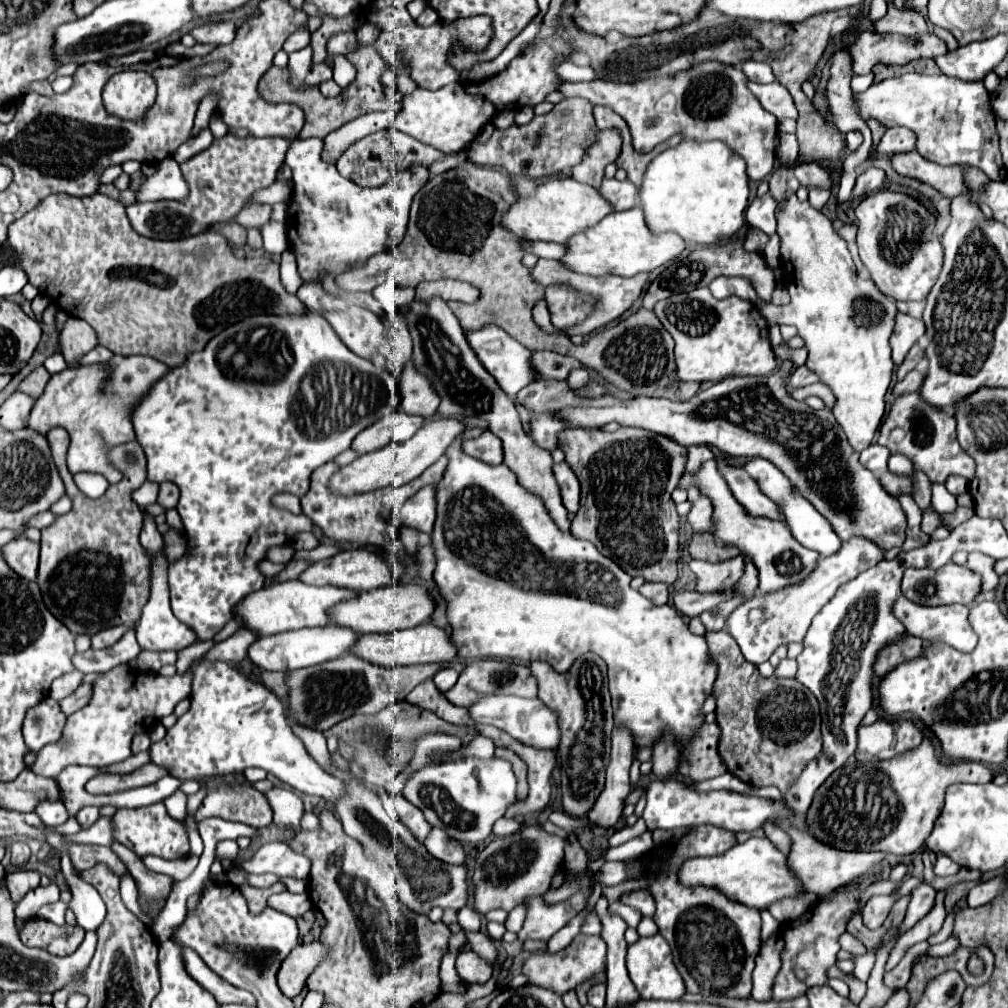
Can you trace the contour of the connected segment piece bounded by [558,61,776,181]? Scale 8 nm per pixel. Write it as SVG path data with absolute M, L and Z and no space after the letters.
M704 61L700 65L694 65L694 69L680 71L672 77L668 75L658 75L650 79L642 79L636 83L614 83L614 81L592 81L592 83L568 83L560 85L560 93L566 97L584 97L592 105L606 105L614 109L626 123L632 135L632 145L634 151L638 153L648 153L652 151L658 143L670 139L672 135L680 133L686 141L712 141L718 139L726 143L734 153L740 153L740 157L748 163L748 177L750 181L762 181L764 177L770 175L774 167L774 137L776 137L776 117L764 111L758 103L758 99L750 93L746 87L748 77L744 71L720 63L720 61Z

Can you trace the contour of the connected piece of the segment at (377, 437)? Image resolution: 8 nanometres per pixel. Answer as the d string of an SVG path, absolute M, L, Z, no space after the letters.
M400 407L390 413L388 417L382 417L368 429L364 429L352 443L352 449L358 453L376 451L380 447L386 447L390 441L406 441L410 439L420 427L424 425L424 417L408 415Z

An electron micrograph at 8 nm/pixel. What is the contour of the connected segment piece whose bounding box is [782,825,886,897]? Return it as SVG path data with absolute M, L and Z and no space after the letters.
M784 825L782 829L792 837L792 851L788 855L790 867L802 879L802 885L806 887L806 891L816 893L820 897L830 895L836 889L848 885L852 881L858 881L860 877L866 877L868 873L872 875L872 873L880 871L880 865L886 859L886 853L864 853L864 851L840 851L840 849L834 849L834 847L818 841L812 833L796 831L790 825Z

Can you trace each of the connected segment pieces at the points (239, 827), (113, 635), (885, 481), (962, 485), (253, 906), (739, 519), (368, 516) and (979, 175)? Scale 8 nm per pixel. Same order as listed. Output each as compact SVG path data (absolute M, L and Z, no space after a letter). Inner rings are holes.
M210 817L198 823L198 831L202 835L204 847L214 851L216 843L222 839L238 839L238 837L254 837L258 833L258 829L248 827L244 823L232 823L226 819L218 819L218 817Z
M118 625L118 627L112 627L112 629L106 629L106 631L100 631L92 637L92 649L106 649L106 647L112 647L114 643L120 641L120 637L124 633L128 633L130 627L128 625Z
M884 471L879 481L884 490L898 498L901 494L914 497L914 501L920 505L920 509L926 509L932 499L932 481L922 471L914 471L912 475L896 475L892 471Z
M950 475L946 479L946 489L952 493L952 495L960 495L960 493L966 493L968 491L968 481L964 477L958 477L958 475Z
M276 883L276 885L272 885L272 887L266 887L266 889L254 889L254 887L242 887L242 893L244 893L244 897L248 899L248 907L250 907L250 911L252 913L260 913L264 907L266 907L266 901L268 901L268 897L270 895L274 895L274 893L280 893L280 891L284 891L286 887L282 887L282 883Z
M714 459L704 463L696 475L690 475L688 471L684 473L684 477L680 479L680 487L688 489L692 483L696 483L700 487L700 493L706 493L706 497L712 501L712 505L714 505L712 525L714 525L716 533L720 533L720 539L736 545L740 551L744 551L752 557L752 561L760 573L760 593L774 593L774 589L784 589L786 585L796 585L798 581L802 581L802 577L806 577L806 573L810 573L810 569L814 569L814 565L818 565L818 553L802 547L792 537L790 529L784 523L762 519L762 517L750 517L742 509L742 505L730 493L724 477L718 473Z
M442 455L432 467L426 469L426 473L422 473L418 479L414 479L408 485L399 488L386 487L370 491L370 493L338 495L330 489L330 477L340 467L334 461L328 461L312 473L310 491L302 497L302 511L326 533L326 537L330 537L338 543L354 541L354 543L372 543L372 545L392 545L398 539L398 527L394 525L393 504L395 504L395 508L401 507L408 500L408 497L412 497L420 487L430 485L430 483L438 483L442 479L442 473L446 471L446 465L448 465L448 457ZM386 501L392 502L386 503Z
M966 167L964 181L966 181L966 185L970 185L972 189L978 189L982 193L984 185L990 183L990 177L986 177L986 173L982 173L982 169L978 169L978 167Z

